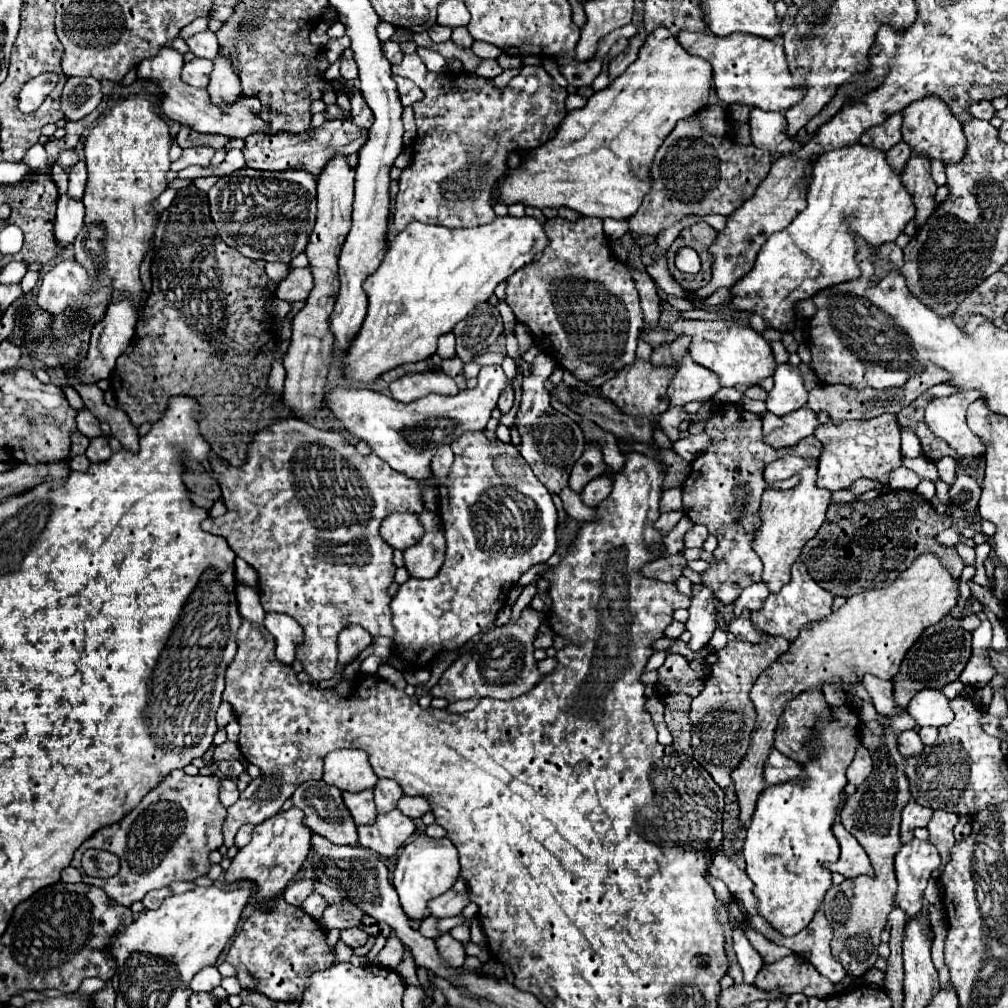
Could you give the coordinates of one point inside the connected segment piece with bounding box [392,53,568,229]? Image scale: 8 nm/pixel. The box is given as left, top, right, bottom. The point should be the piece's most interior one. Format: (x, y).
(466, 126)

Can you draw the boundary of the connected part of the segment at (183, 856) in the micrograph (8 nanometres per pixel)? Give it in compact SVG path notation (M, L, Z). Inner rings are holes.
M182 769L168 773L130 813L118 823L98 829L74 853L72 867L80 869L82 853L88 847L104 849L120 859L120 873L112 879L94 879L82 873L82 881L106 889L116 903L130 907L152 889L162 889L172 881L194 881L208 871L208 853L222 845L222 825L226 807L218 799L218 777L190 777Z

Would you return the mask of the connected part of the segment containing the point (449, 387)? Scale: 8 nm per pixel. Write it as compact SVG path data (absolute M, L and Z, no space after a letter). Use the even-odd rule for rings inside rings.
M424 371L424 373L406 373L404 377L390 383L390 393L396 401L416 401L426 393L458 393L458 387L450 375L444 371Z

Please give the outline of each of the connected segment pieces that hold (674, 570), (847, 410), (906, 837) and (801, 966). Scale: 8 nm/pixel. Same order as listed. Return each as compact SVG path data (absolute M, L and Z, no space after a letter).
M680 551L676 555L658 557L658 561L646 565L646 569L642 569L642 573L646 573L646 577L654 577L658 581L676 581L682 577L684 567L688 567L688 559Z
M930 365L926 367L926 371L918 377L912 377L910 381L906 381L904 387L896 387L896 389L886 389L886 391L876 391L876 389L864 389L864 391L856 391L850 389L846 385L816 385L810 393L808 393L808 407L814 409L816 413L826 411L830 415L832 421L844 421L844 419L870 419L870 417L878 417L882 413L898 413L900 409L908 407L918 395L922 395L928 387L944 383L946 381L946 371Z
M914 799L904 807L902 811L902 829L900 829L900 835L902 835L902 843L910 841L914 835L912 835L912 829L916 827L926 827L928 821L932 817L932 811L928 807L922 807L918 805Z
M790 955L776 963L762 965L762 969L756 975L756 985L762 985L762 989L774 989L780 987L782 995L802 993L806 997L830 997L834 993L834 983L822 977L810 961Z

